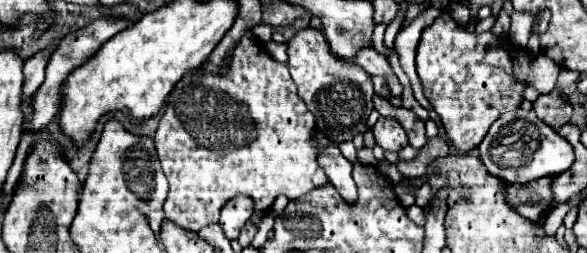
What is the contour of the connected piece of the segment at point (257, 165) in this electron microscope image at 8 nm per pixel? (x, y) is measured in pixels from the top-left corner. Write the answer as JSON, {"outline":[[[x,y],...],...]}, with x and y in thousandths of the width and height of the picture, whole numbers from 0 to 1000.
{"outline":[[[419,123],[382,289],[317,289],[286,375],[283,439],[262,534],[266,605],[290,723],[279,842],[286,866],[324,913],[341,913],[344,897],[368,881],[382,802],[405,763],[429,779],[436,834],[453,834],[477,763],[491,787],[511,787],[528,747],[559,715],[538,644],[545,573],[528,557],[535,455],[504,375],[491,257],[467,241],[446,178],[450,170],[436,162],[429,123]]]}

